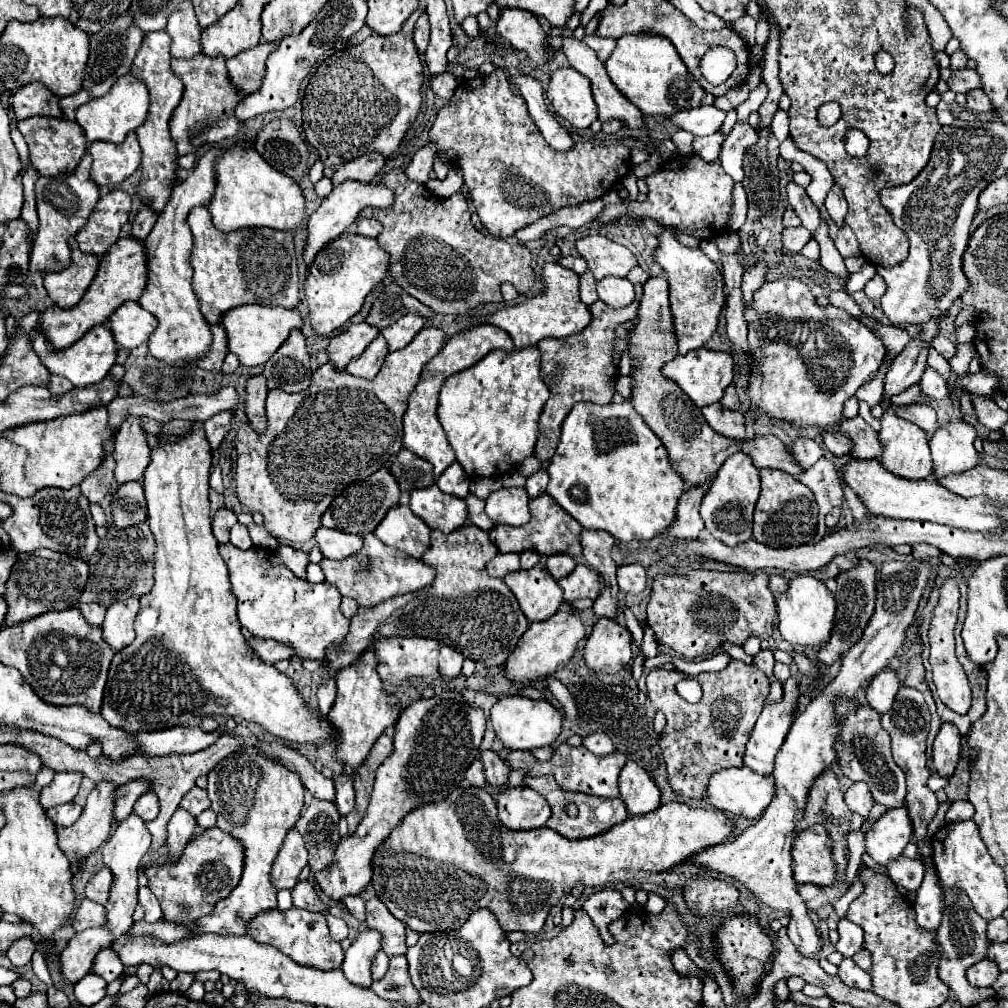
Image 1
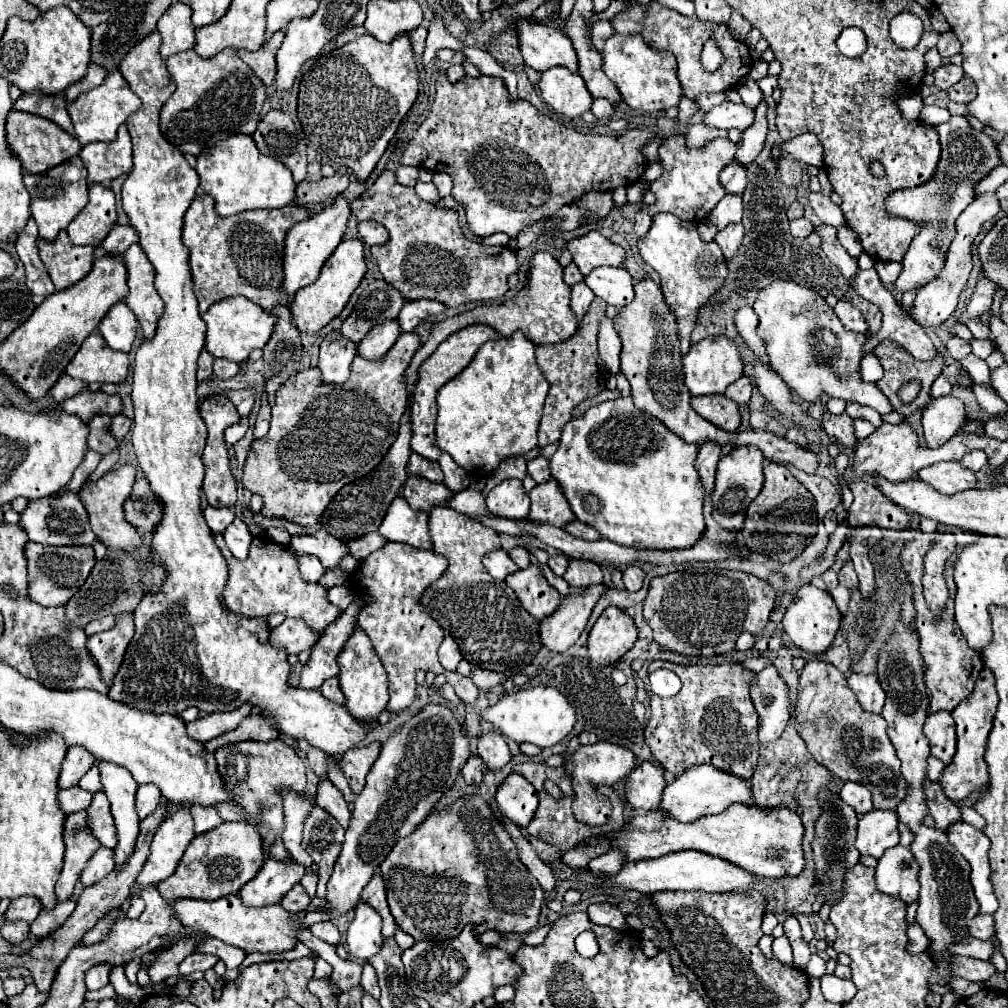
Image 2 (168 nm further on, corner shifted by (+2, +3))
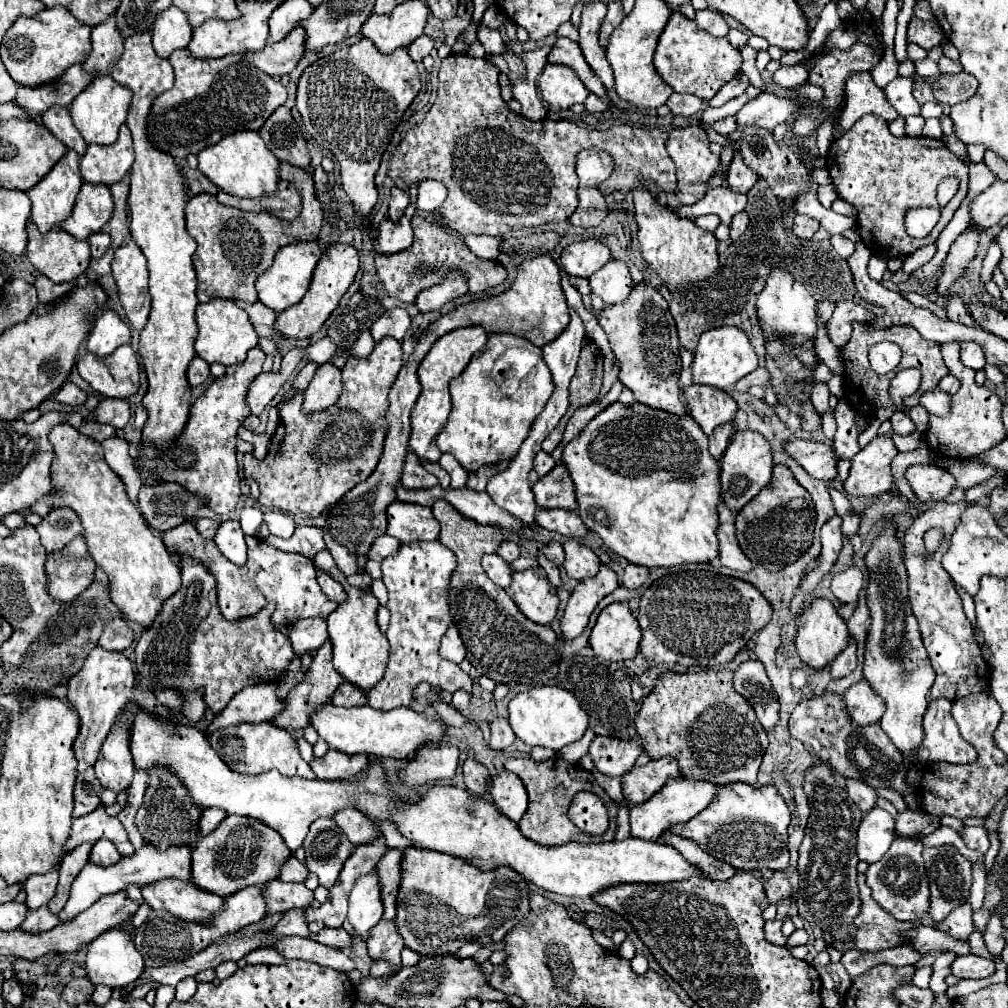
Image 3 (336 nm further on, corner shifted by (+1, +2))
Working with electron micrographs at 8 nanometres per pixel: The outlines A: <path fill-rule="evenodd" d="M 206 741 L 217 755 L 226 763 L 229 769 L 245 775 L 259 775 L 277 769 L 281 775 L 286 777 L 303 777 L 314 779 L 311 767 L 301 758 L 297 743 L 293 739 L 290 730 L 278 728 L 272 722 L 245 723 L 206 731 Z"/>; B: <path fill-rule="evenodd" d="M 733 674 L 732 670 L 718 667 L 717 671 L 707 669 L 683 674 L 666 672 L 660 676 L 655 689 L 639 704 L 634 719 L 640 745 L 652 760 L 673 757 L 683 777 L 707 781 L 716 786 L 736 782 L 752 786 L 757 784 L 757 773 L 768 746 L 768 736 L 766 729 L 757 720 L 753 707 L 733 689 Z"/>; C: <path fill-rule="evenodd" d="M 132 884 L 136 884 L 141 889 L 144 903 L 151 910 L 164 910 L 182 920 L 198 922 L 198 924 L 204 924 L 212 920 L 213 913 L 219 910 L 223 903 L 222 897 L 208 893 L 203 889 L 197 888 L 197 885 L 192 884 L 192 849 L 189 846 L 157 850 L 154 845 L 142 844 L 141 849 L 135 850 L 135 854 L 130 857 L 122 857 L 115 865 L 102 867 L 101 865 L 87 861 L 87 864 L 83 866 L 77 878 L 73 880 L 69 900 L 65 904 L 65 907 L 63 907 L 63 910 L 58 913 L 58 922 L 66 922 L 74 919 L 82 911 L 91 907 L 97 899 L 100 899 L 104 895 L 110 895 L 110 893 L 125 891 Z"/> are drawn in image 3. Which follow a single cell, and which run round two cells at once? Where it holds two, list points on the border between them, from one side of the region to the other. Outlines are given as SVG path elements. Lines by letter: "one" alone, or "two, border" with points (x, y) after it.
A: one
B: one
C: two, border (191, 882), (179, 878), (165, 877), (154, 880), (140, 888)

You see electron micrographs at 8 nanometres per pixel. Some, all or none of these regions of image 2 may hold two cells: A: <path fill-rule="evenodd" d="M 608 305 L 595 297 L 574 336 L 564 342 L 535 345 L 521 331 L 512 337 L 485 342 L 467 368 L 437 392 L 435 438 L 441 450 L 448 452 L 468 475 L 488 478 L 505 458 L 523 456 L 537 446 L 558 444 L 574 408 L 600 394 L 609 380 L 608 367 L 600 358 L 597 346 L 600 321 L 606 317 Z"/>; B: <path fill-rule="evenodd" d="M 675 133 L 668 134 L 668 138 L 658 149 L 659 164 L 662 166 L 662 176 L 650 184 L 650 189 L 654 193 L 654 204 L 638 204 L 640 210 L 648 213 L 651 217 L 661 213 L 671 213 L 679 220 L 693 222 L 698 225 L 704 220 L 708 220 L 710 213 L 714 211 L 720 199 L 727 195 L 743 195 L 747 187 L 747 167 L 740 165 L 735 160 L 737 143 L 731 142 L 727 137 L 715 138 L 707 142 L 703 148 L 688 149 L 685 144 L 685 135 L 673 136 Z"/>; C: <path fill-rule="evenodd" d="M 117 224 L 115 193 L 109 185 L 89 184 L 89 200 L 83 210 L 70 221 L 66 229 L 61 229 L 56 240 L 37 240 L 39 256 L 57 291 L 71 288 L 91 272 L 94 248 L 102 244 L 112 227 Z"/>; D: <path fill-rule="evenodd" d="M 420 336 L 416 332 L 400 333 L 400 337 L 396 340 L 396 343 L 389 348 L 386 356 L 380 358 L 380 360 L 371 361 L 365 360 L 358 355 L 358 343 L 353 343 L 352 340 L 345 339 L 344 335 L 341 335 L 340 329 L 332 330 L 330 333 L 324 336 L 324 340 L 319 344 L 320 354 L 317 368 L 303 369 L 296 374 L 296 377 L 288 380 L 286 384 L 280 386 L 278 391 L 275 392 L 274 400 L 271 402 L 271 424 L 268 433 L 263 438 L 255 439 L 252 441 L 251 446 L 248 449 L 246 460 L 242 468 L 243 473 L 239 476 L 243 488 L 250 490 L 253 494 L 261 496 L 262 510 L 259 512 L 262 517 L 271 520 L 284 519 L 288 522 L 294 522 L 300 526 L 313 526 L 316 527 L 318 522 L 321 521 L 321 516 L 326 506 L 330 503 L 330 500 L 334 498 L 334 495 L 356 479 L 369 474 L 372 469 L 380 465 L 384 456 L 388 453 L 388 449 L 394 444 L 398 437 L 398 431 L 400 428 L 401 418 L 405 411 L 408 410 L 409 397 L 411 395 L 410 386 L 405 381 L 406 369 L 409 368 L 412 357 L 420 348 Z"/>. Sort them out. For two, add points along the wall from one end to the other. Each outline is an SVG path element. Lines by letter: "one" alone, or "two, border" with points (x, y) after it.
A: two, border (535, 345), (535, 360), (548, 383), (548, 391), (542, 406), (536, 433), (538, 445)
B: two, border (734, 160), (729, 162), (718, 174), (720, 184), (726, 193)
C: two, border (66, 229), (67, 236), (75, 244), (89, 244), (93, 248)
D: two, border (357, 355), (351, 362), (349, 376), (342, 382), (325, 382), (320, 377), (317, 367)

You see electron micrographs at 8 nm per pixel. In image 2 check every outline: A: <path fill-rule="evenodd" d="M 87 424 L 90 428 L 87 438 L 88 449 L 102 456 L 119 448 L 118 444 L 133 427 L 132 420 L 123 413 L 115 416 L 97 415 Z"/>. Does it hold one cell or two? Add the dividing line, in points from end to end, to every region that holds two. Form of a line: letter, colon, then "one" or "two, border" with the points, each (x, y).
A: two, border (114, 416), (109, 424), (109, 431), (120, 440)

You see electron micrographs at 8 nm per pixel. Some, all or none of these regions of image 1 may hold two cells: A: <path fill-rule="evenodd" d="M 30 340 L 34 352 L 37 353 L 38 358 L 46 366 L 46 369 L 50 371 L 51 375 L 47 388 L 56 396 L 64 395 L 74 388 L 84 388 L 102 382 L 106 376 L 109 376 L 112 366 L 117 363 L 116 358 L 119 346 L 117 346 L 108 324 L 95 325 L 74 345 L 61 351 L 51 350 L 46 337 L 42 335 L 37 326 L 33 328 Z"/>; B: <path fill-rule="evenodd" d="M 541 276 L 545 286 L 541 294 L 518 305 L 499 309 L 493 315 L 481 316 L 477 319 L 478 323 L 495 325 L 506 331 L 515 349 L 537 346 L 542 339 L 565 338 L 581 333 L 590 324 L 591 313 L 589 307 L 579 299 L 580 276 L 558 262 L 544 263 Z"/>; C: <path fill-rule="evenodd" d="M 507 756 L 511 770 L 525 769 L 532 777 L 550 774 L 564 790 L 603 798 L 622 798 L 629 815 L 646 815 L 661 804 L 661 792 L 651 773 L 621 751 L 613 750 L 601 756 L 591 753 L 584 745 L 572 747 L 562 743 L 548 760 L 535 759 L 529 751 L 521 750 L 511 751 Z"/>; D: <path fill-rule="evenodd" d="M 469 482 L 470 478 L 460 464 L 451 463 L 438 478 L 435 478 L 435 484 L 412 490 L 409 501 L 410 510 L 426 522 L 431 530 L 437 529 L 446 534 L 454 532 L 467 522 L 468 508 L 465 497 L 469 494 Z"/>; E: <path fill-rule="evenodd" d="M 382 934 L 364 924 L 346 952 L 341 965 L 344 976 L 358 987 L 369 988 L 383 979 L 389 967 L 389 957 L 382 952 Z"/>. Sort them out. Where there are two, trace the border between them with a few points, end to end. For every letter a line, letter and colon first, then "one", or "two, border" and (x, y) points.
A: two, border (51, 374), (64, 376), (75, 387)
B: one
C: two, border (629, 760), (618, 775), (619, 796)
D: two, border (435, 483), (443, 492), (454, 494), (464, 499)
E: two, border (380, 949), (370, 966), (372, 982)

